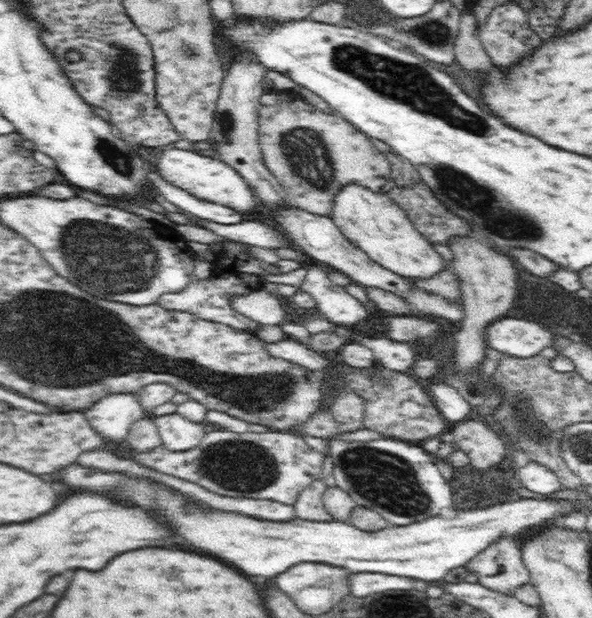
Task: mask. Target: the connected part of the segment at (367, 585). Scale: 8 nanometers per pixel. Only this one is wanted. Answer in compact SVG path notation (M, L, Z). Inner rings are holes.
M358 573L350 577L350 593L355 597L367 597L371 593L381 593L381 591L409 591L409 589L417 589L417 591L425 591L431 585L430 582L411 577L401 577L396 575L385 575L379 573Z

